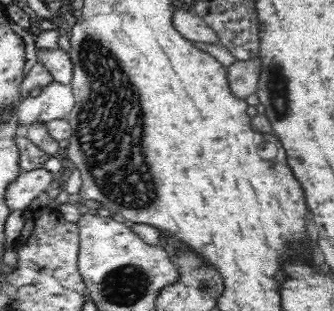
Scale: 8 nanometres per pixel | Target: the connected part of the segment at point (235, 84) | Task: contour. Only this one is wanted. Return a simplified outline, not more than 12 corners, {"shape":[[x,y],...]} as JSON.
{"shape":[[260,57],[226,67],[230,90],[246,100],[258,89]]}

